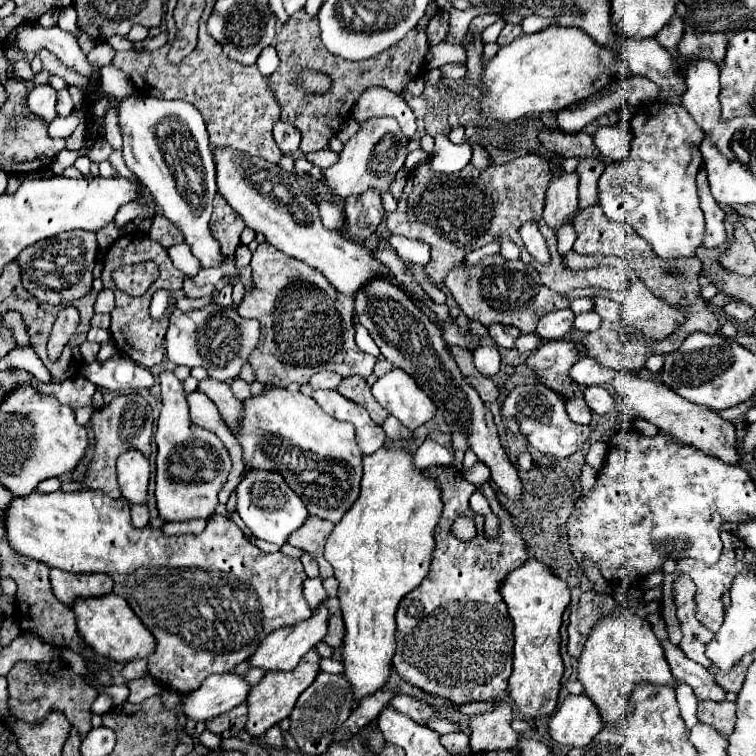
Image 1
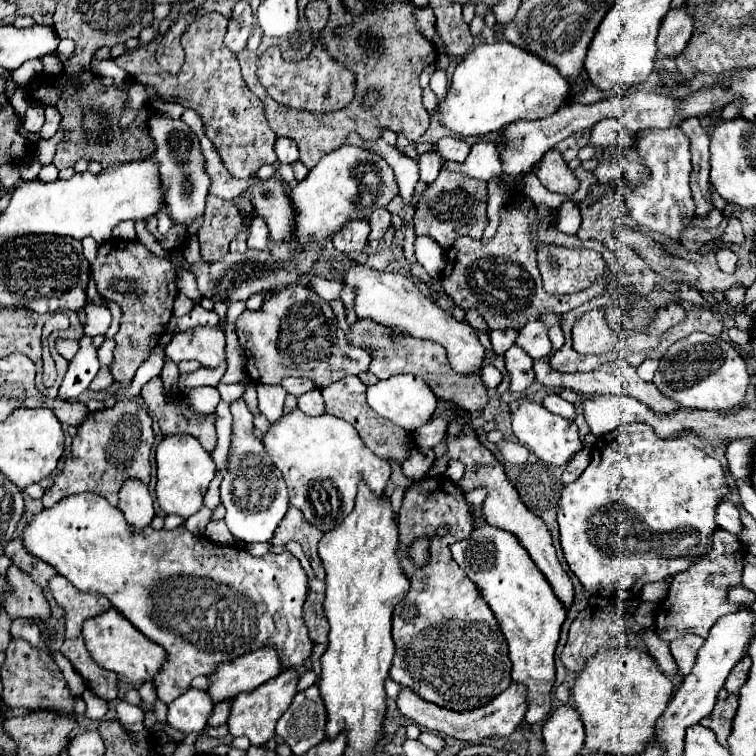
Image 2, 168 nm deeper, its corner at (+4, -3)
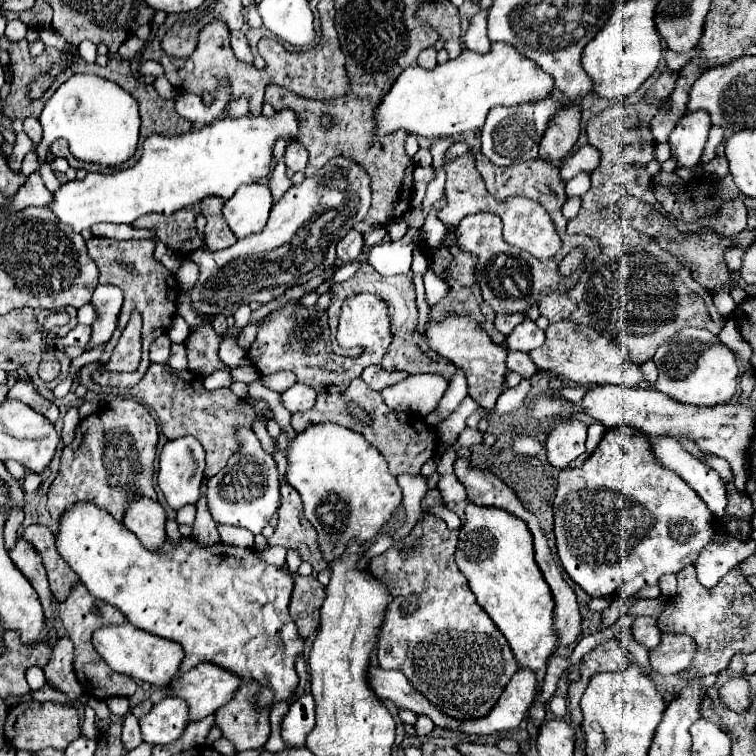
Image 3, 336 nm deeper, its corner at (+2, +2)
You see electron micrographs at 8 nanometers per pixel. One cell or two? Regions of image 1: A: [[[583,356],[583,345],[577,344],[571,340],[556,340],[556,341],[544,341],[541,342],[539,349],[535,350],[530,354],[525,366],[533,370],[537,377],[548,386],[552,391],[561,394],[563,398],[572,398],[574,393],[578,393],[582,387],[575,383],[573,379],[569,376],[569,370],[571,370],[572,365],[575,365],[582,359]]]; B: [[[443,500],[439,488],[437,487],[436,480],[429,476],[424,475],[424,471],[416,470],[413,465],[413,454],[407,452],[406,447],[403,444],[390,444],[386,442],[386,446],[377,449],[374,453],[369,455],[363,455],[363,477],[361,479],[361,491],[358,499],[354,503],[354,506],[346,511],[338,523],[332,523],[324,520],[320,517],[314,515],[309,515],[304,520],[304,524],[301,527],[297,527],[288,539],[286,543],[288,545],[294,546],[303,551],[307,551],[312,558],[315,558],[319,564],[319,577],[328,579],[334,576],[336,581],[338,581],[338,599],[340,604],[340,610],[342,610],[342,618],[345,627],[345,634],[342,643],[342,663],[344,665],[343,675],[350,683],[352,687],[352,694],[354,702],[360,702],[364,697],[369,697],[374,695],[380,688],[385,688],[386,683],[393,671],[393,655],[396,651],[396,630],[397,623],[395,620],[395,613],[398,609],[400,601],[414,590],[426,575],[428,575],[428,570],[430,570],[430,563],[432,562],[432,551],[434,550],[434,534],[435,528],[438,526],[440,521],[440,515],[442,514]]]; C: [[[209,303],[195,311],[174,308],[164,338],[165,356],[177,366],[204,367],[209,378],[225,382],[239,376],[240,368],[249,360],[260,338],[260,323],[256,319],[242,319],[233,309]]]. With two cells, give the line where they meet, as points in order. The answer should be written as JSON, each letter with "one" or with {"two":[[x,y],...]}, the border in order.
{"A":"one","B":{"two":[[335,523],[327,535],[323,546],[324,558],[332,567],[333,575]]},"C":"one"}

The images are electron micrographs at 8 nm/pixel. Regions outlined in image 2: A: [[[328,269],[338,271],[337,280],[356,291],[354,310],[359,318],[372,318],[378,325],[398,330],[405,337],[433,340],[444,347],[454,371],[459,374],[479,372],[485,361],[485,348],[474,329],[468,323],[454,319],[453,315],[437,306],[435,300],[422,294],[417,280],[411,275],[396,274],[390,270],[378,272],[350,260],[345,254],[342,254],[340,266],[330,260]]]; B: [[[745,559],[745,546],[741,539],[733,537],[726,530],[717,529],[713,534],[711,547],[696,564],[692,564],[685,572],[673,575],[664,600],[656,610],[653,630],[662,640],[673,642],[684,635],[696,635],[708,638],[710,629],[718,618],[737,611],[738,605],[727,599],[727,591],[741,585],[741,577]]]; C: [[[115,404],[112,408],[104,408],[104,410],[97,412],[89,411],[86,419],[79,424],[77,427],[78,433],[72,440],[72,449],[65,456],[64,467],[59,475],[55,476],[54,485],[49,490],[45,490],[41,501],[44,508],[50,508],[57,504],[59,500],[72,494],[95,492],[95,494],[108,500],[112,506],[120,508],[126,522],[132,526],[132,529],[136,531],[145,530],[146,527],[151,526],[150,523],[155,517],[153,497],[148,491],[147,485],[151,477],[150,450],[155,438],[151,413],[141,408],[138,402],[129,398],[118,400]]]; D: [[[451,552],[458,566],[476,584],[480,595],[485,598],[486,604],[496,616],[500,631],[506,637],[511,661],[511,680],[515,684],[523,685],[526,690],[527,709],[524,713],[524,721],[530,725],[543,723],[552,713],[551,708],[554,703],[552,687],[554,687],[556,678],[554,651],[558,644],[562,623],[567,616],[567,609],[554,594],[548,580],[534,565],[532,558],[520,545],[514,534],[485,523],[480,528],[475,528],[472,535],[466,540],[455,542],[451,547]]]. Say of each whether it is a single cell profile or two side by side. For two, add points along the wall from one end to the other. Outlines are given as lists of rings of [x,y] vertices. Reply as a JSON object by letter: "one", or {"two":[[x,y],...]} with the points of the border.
{"A":"one","B":"one","C":{"two":[[146,483],[135,476],[128,476],[121,483],[118,490],[117,505]]},"D":"one"}

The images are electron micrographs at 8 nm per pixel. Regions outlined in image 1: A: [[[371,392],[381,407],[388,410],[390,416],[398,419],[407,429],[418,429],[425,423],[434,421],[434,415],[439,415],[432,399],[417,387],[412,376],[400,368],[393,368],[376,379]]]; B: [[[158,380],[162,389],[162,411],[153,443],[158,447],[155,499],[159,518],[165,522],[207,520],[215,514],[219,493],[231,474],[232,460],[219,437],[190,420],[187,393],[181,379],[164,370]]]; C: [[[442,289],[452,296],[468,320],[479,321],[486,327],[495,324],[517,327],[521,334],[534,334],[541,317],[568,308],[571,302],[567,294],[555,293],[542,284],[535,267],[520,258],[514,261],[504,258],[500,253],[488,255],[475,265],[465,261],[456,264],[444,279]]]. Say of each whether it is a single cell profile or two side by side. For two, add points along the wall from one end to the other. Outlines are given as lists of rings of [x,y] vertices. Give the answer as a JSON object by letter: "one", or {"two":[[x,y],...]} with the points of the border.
{"A":"one","B":"one","C":"one"}

